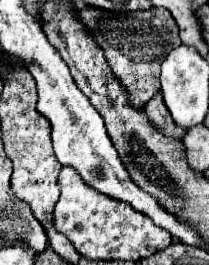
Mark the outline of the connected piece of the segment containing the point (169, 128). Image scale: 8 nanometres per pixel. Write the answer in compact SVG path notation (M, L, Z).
M154 94L152 100L144 106L146 116L150 118L150 122L166 136L174 136L174 138L184 138L186 132L182 132L180 126L174 126L174 120L170 118L170 112L166 110L164 102L162 102L162 94Z

